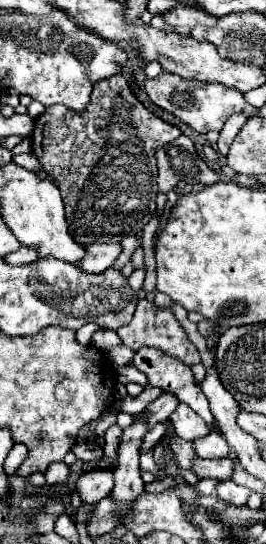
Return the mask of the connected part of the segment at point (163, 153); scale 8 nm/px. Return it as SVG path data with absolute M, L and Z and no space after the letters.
M181 135L175 143L159 147L155 157L159 169L157 183L163 193L175 189L175 185L185 177L191 177L191 185L213 185L219 181L217 173L207 167L207 163L197 155L193 141L185 135Z

